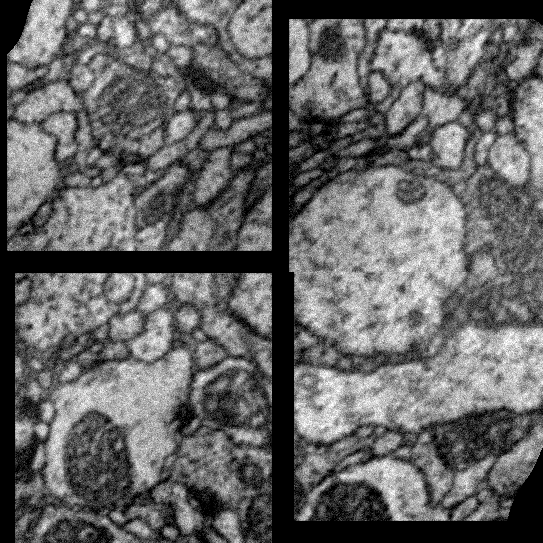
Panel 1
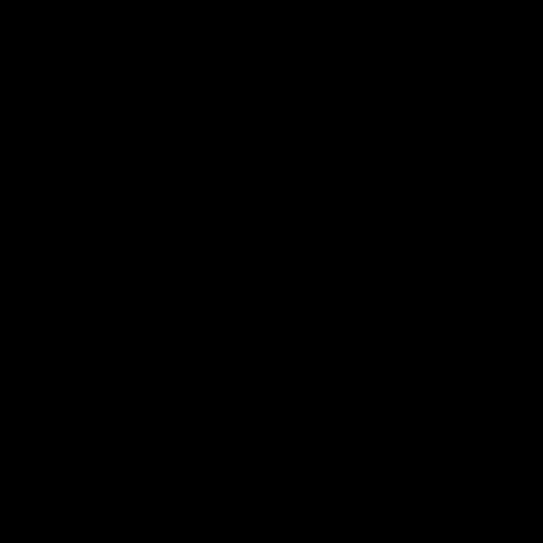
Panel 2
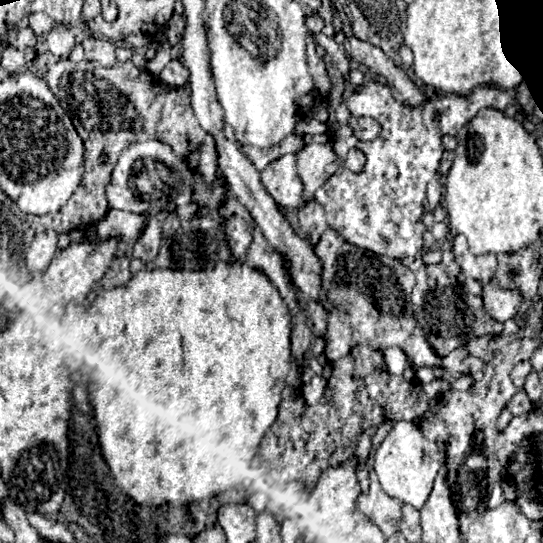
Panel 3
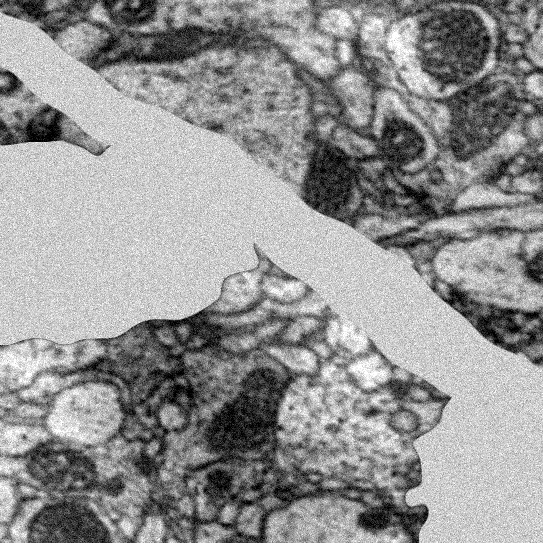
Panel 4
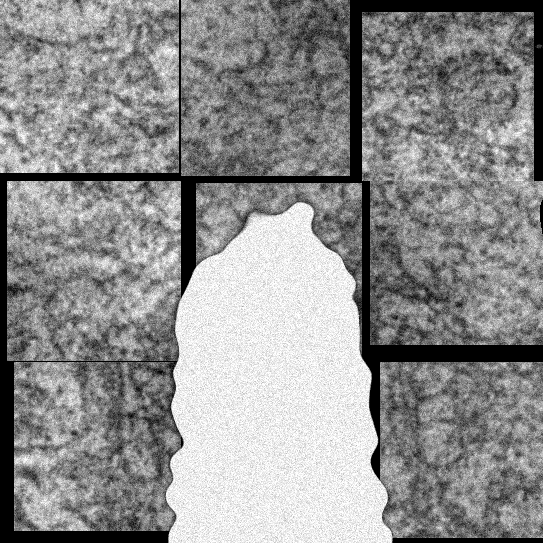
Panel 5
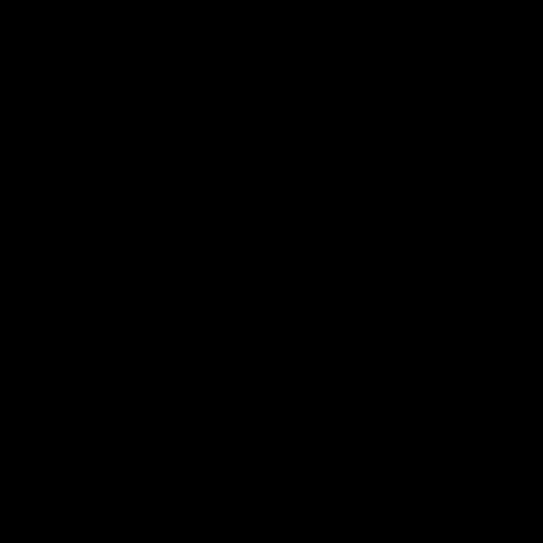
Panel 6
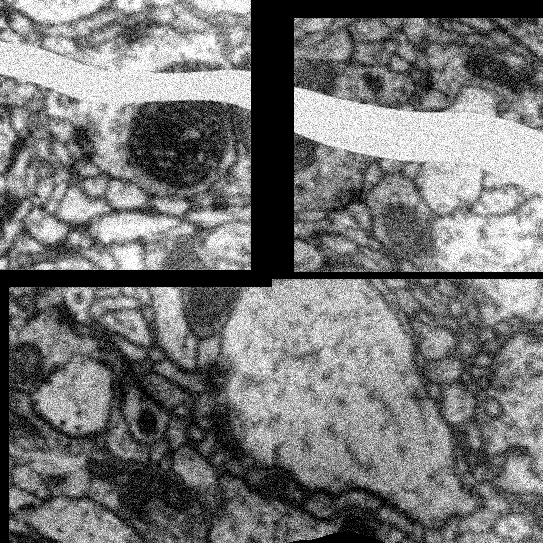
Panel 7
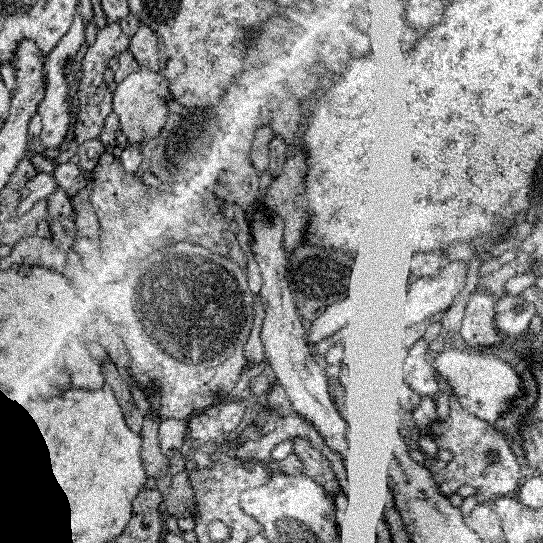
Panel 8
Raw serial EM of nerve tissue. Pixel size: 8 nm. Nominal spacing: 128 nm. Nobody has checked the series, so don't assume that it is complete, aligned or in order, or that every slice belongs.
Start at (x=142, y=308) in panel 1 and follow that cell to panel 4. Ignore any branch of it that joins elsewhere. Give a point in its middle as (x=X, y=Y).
(x=301, y=359)

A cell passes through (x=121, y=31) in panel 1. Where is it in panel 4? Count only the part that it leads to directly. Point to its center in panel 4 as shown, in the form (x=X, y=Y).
(x=233, y=405)

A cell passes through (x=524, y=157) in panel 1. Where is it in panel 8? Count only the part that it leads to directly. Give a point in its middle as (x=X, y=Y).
(x=424, y=11)

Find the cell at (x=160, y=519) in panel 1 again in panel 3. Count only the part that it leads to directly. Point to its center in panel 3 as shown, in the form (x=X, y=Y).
(x=174, y=28)

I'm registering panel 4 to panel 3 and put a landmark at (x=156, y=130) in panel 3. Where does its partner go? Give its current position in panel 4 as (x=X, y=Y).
(x=449, y=168)

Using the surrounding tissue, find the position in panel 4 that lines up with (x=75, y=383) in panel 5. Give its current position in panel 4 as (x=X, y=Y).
(x=407, y=88)

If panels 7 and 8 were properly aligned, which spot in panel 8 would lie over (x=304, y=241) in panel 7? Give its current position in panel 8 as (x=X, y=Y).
(x=260, y=212)

